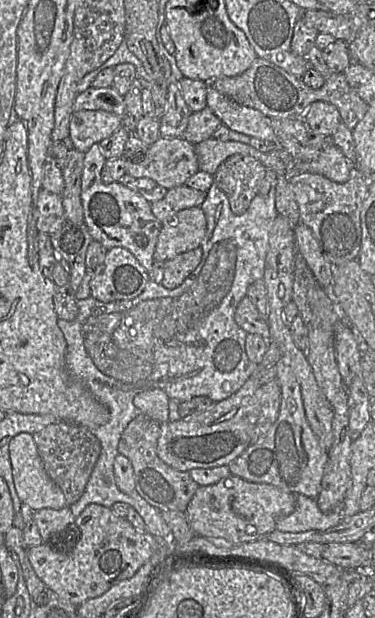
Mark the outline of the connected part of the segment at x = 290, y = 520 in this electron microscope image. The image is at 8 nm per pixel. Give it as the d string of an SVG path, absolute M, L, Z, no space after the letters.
M296 495L295 510L280 519L276 529L282 532L299 533L310 530L326 530L338 525L344 519L342 504L331 512L322 512L316 499Z

